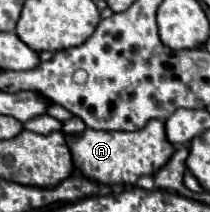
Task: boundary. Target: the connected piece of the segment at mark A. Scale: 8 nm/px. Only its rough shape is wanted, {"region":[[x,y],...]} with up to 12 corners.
{"region":[[163,121],[65,135],[97,185],[135,185],[173,155]]}

